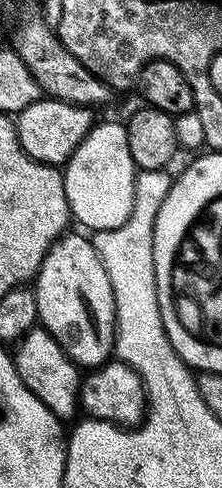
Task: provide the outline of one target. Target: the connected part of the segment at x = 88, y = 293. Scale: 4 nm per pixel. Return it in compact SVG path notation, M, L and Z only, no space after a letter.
M64 233L51 246L45 261L39 266L39 274L33 280L39 323L57 342L64 345L72 345L71 343L114 344L115 298L113 297L113 285L109 281L109 273L105 273L105 265L97 253L94 242L86 234L83 234L84 236L71 234Z

